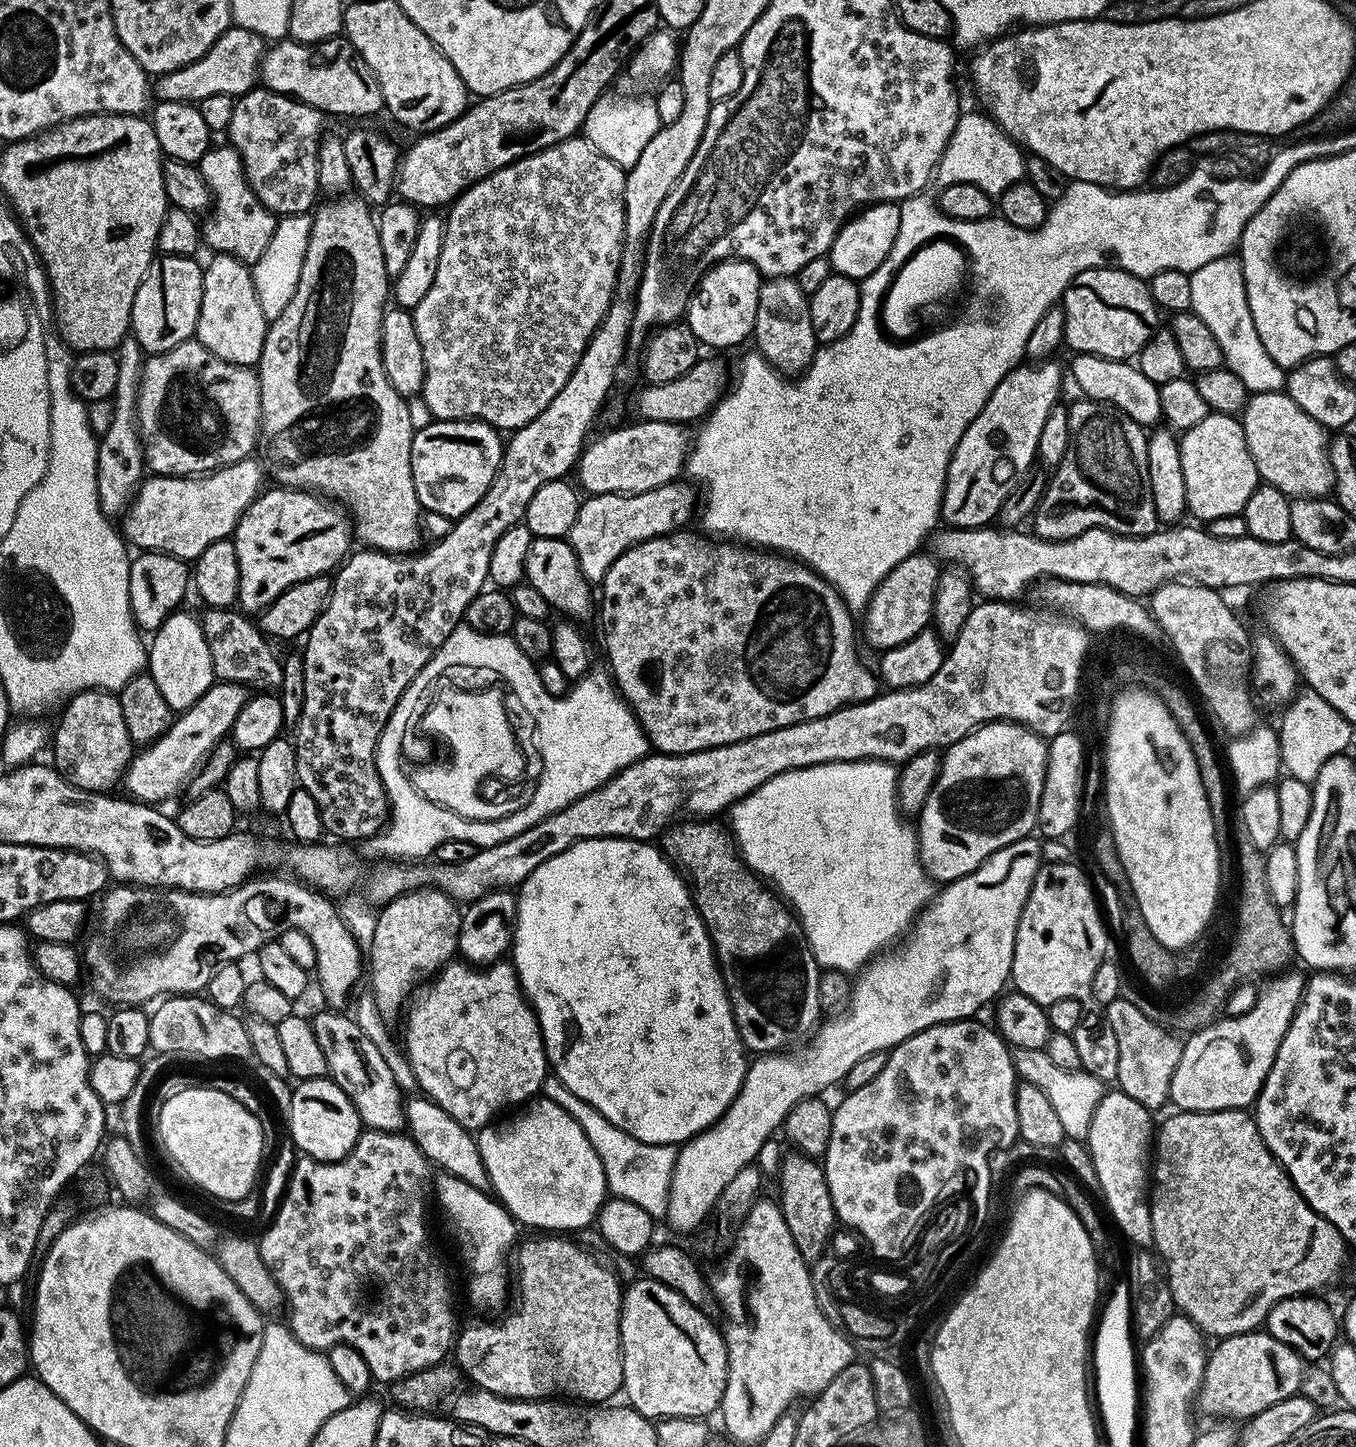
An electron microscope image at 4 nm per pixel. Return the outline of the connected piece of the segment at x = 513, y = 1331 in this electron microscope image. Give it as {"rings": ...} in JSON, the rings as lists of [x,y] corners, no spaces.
{"rings":[[[532,1234],[532,1237],[530,1237],[529,1240],[523,1240],[524,1239],[521,1239],[519,1241],[518,1247],[514,1252],[514,1268],[515,1271],[516,1268],[518,1271],[520,1271],[520,1309],[518,1309],[517,1312],[513,1314],[513,1316],[506,1317],[505,1320],[492,1320],[489,1322],[489,1324],[472,1324],[469,1326],[469,1328],[461,1327],[454,1341],[455,1365],[459,1368],[459,1371],[463,1373],[465,1377],[467,1377],[467,1379],[469,1376],[469,1378],[473,1380],[471,1383],[475,1385],[475,1387],[486,1390],[490,1394],[498,1394],[502,1398],[510,1398],[511,1400],[542,1400],[551,1397],[553,1395],[551,1392],[556,1392],[559,1390],[559,1388],[561,1388],[561,1390],[564,1392],[570,1392],[576,1395],[580,1400],[589,1400],[587,1403],[592,1406],[600,1406],[605,1402],[611,1401],[608,1399],[610,1399],[611,1396],[615,1394],[615,1392],[619,1393],[624,1387],[624,1355],[620,1349],[620,1311],[622,1310],[622,1302],[624,1301],[624,1288],[622,1287],[622,1283],[620,1284],[619,1278],[616,1277],[615,1270],[612,1268],[607,1268],[607,1266],[604,1265],[603,1262],[600,1261],[594,1253],[587,1252],[587,1250],[584,1249],[582,1245],[575,1244],[575,1242],[572,1241],[572,1238],[569,1238],[564,1234]]]}

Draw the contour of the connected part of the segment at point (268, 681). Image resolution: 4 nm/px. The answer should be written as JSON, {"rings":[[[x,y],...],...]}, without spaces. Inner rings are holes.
{"rings":[[[235,607],[208,608],[205,613],[205,616],[202,616],[202,623],[204,626],[206,646],[210,646],[213,677],[217,681],[224,681],[226,683],[245,684],[247,686],[257,684],[260,687],[257,689],[260,690],[279,689],[280,683],[282,682],[282,674],[284,673],[284,666],[281,657],[279,655],[276,657],[275,650],[271,648],[273,645],[270,643],[269,637],[265,636],[253,621],[251,624],[248,621],[251,619],[243,611],[237,610]]]}

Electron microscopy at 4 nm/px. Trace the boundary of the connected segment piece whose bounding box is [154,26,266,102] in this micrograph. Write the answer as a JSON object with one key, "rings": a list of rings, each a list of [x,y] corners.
{"rings":[[[239,26],[230,27],[220,35],[218,42],[214,42],[214,46],[210,46],[210,50],[206,50],[206,54],[202,54],[202,58],[173,72],[163,73],[157,84],[155,81],[155,95],[157,92],[160,100],[189,102],[198,102],[210,94],[226,94],[233,98],[243,96],[257,87],[260,61],[264,59],[265,51],[265,37]]]}

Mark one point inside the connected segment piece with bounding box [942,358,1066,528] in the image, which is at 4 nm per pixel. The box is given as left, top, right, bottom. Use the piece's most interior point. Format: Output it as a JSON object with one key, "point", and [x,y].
{"point":[998,447]}

